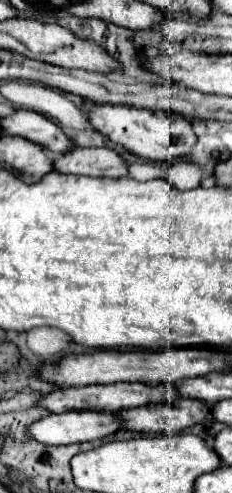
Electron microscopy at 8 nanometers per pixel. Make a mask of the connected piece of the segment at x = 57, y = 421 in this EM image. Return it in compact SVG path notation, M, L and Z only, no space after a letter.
M67 411L59 415L47 415L27 427L33 441L43 445L71 445L107 437L119 431L119 421L111 413L91 411Z

